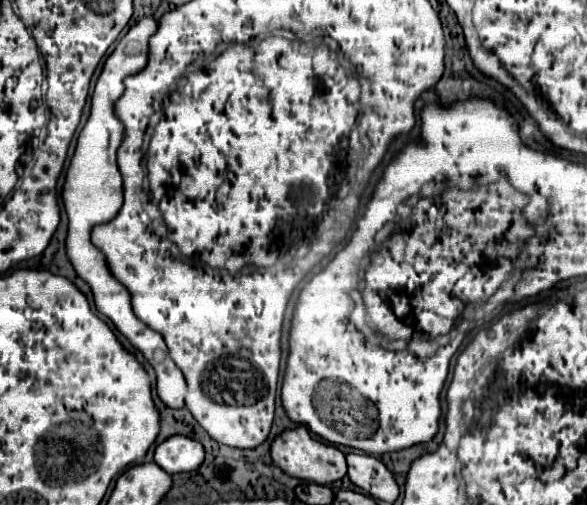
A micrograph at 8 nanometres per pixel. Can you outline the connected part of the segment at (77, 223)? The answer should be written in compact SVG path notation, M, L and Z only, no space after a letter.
M152 16L142 18L138 24L134 24L128 30L128 34L118 42L116 50L106 58L102 72L94 86L90 118L78 136L76 152L74 152L68 172L66 172L66 184L64 184L62 198L64 198L64 208L66 208L66 214L70 220L68 236L66 236L66 252L68 252L68 258L76 270L76 274L90 284L98 312L102 316L110 318L116 324L116 328L132 342L132 346L136 350L140 350L144 354L144 358L154 366L156 388L158 388L160 400L170 408L182 408L184 396L188 392L182 370L178 366L174 366L174 362L168 354L168 346L164 344L164 338L136 318L136 314L132 310L132 302L130 302L132 294L128 292L128 288L124 284L120 284L112 276L104 254L90 242L92 228L116 218L116 214L120 212L120 206L124 202L122 174L116 164L116 152L120 148L120 142L124 140L124 124L120 122L120 118L116 118L114 104L124 94L124 78L138 74L148 64L148 38L150 38L150 34L156 34L156 26L158 26L158 22Z

